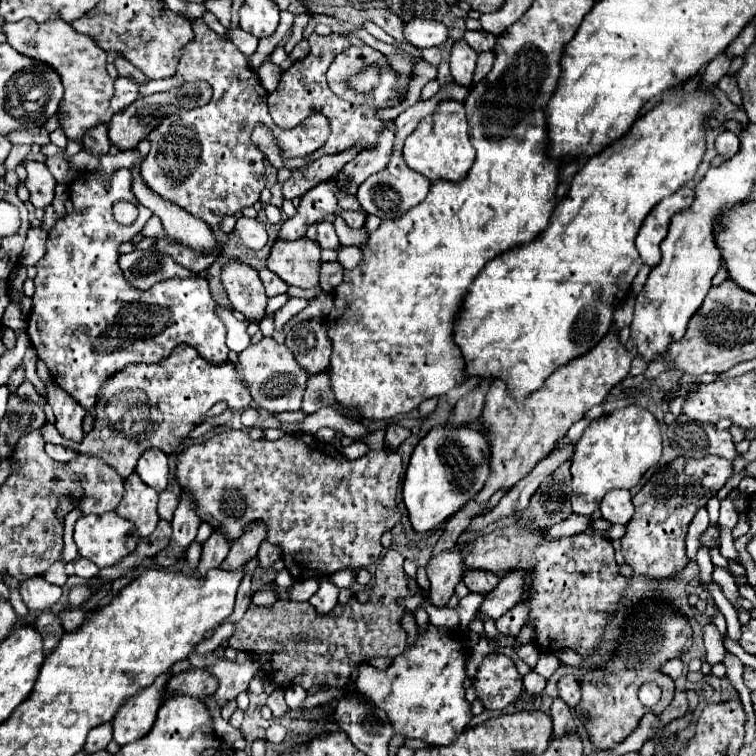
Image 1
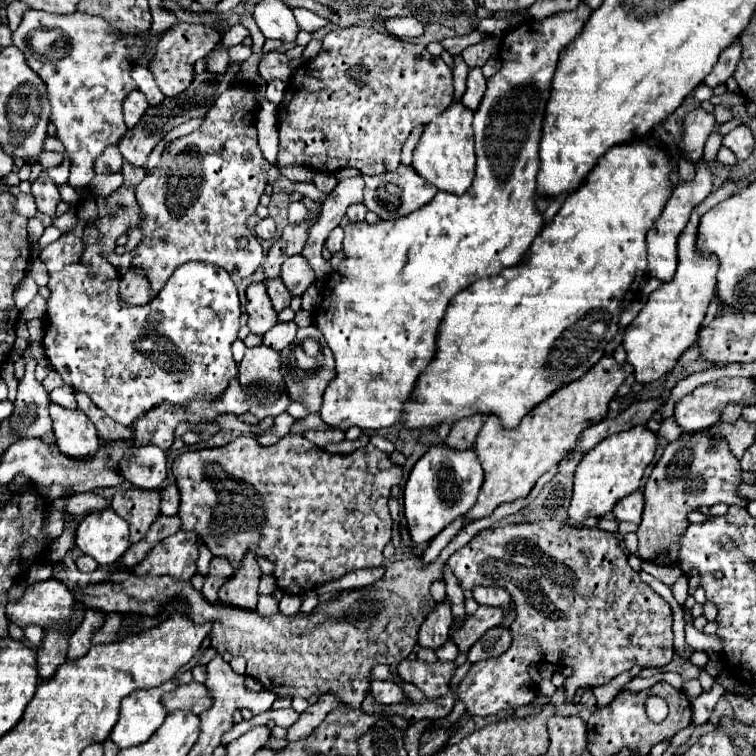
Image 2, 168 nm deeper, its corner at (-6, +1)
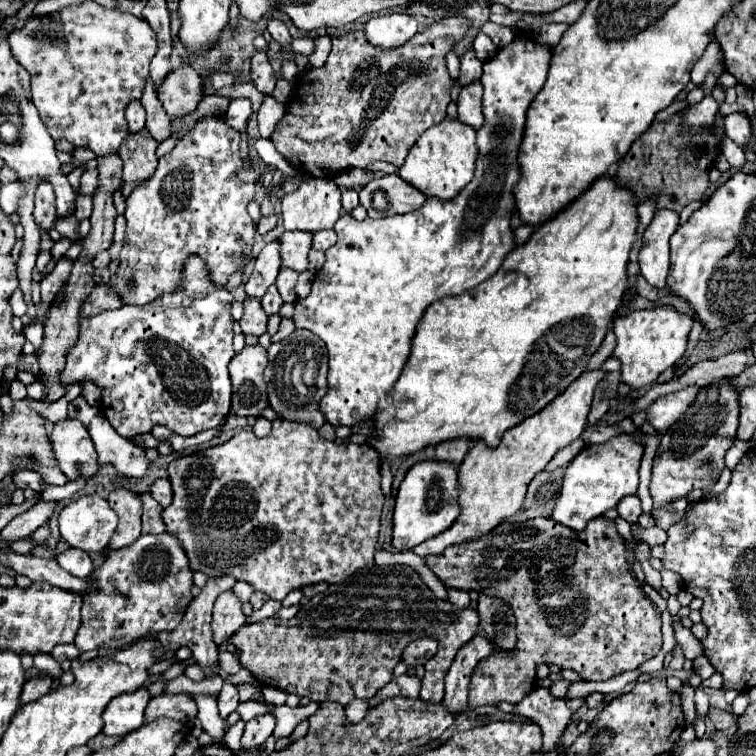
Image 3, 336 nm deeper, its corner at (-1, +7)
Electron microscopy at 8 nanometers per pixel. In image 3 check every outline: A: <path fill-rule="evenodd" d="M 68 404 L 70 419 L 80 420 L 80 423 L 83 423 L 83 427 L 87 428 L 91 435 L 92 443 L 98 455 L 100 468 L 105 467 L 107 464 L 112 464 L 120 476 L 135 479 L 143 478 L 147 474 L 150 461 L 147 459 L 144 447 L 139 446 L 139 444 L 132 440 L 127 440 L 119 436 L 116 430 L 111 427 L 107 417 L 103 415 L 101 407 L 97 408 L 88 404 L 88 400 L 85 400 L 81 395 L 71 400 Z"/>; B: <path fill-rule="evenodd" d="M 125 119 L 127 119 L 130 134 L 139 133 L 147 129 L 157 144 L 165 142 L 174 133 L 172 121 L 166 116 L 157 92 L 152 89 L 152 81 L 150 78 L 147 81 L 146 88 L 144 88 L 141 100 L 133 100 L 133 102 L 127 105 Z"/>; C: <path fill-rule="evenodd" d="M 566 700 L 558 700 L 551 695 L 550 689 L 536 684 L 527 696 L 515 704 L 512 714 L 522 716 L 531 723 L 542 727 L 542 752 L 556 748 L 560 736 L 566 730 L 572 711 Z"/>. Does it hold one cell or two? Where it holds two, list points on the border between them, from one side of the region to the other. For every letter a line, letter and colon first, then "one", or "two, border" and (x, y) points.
A: one
B: two, border (140, 100), (145, 110), (146, 128)
C: one

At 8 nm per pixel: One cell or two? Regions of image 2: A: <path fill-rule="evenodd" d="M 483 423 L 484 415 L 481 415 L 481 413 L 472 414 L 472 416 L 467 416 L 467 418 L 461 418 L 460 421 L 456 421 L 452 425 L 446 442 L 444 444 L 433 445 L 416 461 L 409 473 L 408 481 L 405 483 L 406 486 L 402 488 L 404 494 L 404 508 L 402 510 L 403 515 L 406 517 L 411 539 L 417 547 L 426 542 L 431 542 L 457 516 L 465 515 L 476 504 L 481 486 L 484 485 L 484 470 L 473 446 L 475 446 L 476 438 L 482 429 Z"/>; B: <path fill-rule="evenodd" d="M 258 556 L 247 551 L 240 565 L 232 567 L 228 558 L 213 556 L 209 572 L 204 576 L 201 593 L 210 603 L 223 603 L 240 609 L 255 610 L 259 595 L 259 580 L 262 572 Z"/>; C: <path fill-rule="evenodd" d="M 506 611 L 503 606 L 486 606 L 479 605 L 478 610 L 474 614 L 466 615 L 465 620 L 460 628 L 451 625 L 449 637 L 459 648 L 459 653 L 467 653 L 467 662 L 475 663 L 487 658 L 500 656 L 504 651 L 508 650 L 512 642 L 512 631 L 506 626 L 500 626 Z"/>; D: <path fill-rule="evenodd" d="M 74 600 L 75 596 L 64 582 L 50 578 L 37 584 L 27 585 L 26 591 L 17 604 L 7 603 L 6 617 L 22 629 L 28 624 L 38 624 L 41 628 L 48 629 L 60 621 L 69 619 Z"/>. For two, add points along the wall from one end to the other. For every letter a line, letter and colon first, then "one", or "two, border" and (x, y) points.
A: two, border (444, 443), (457, 449), (472, 447)
B: two, border (235, 567), (231, 575), (218, 589), (218, 601)
C: two, border (499, 625), (488, 629), (468, 649), (467, 653)
D: one

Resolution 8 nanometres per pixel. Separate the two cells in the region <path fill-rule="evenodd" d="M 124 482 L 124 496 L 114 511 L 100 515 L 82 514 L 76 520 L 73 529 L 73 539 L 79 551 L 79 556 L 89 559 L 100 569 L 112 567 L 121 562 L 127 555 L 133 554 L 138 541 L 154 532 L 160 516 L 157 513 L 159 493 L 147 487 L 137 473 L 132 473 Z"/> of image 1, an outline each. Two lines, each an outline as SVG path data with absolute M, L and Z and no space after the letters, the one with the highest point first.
M135 472L123 482L124 496L114 511L123 519L134 523L138 535L144 538L154 532L161 521L157 513L159 493L152 487L147 487Z
M107 511L107 513L100 515L82 514L76 520L73 539L76 542L79 556L89 559L100 569L105 569L121 562L127 555L133 554L141 537L138 535L138 530L134 523L123 519L115 511Z

